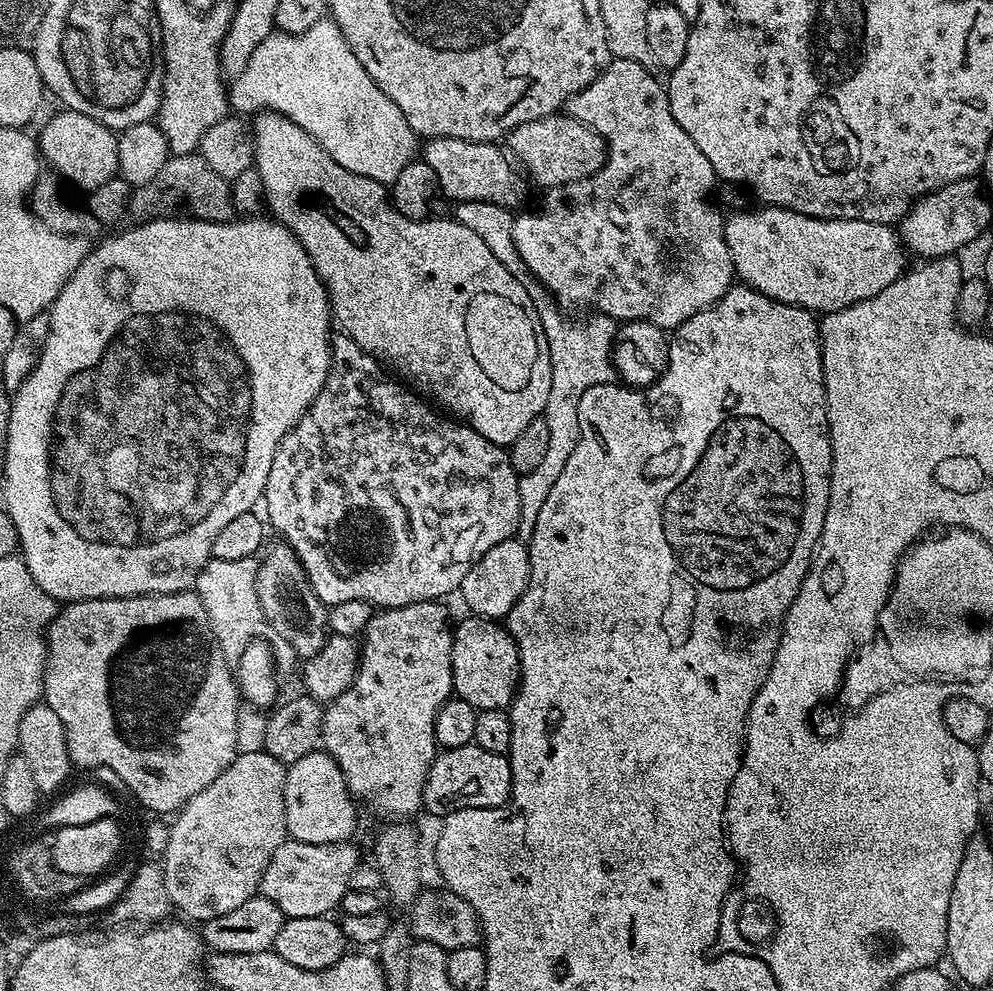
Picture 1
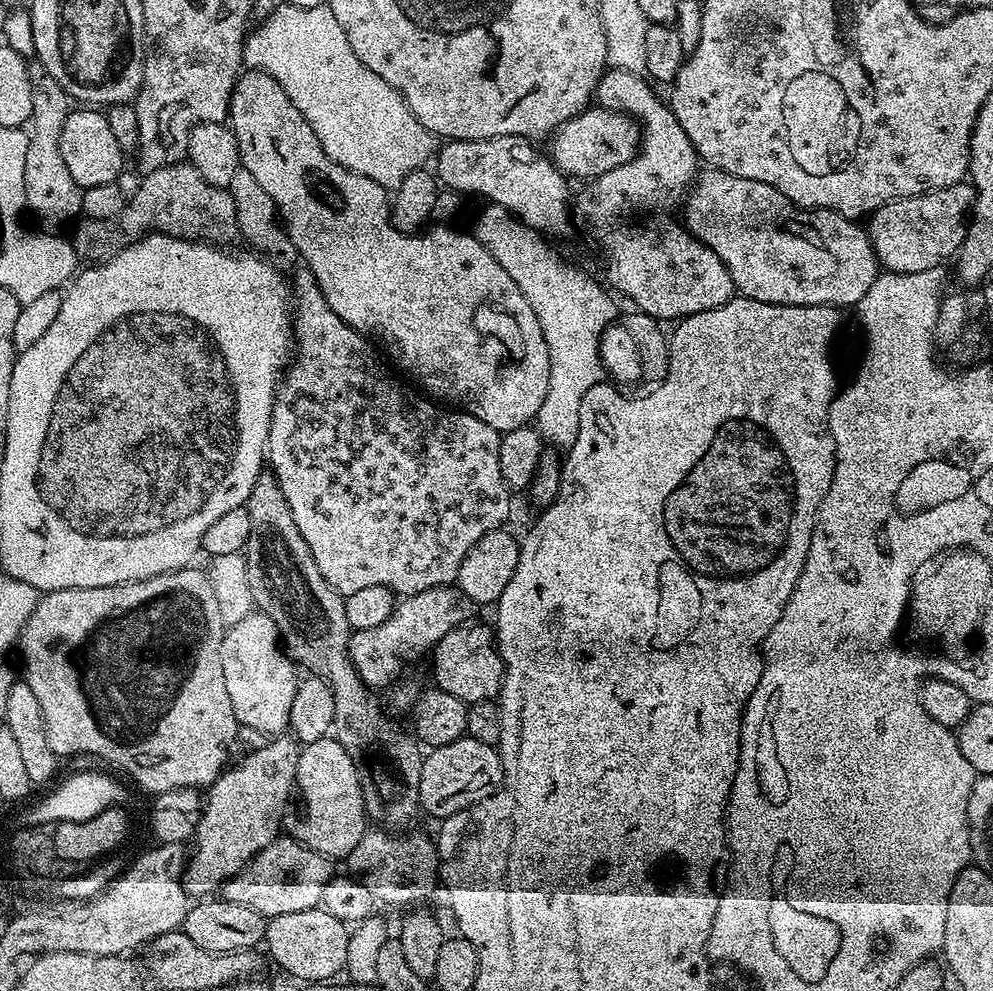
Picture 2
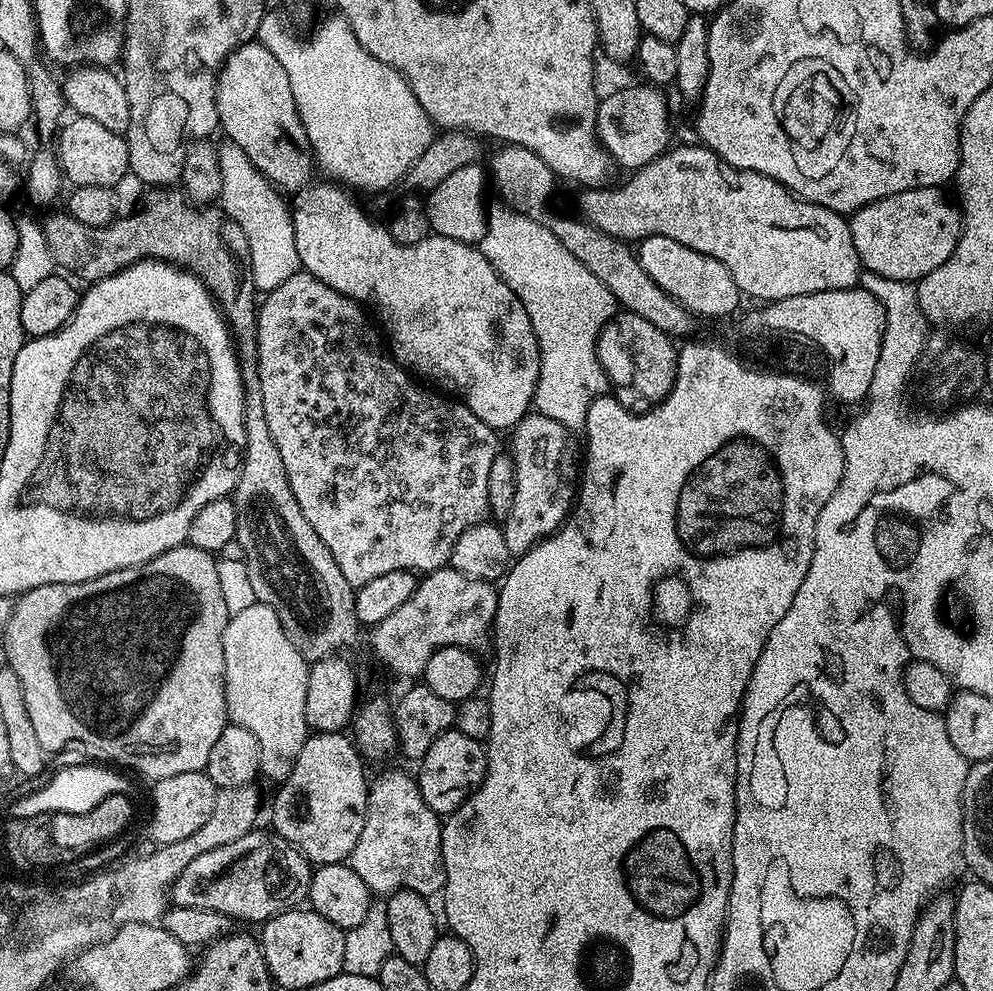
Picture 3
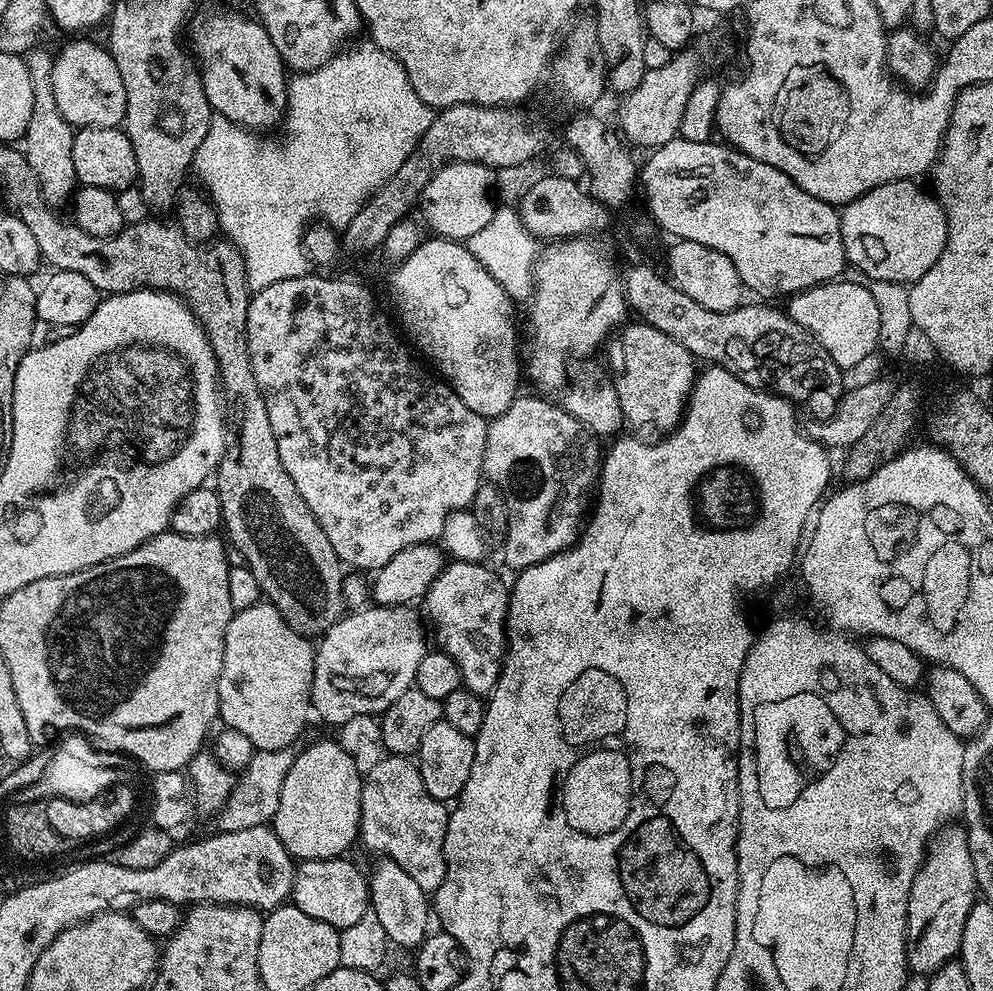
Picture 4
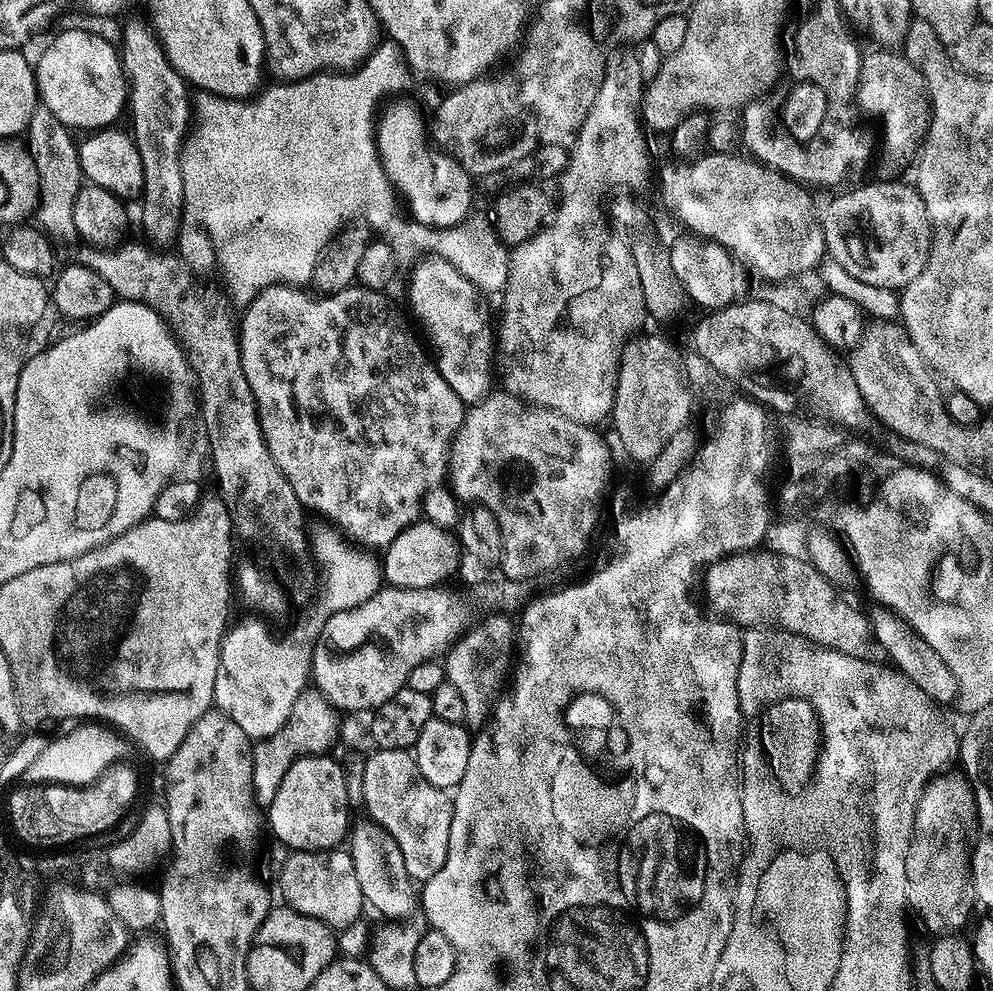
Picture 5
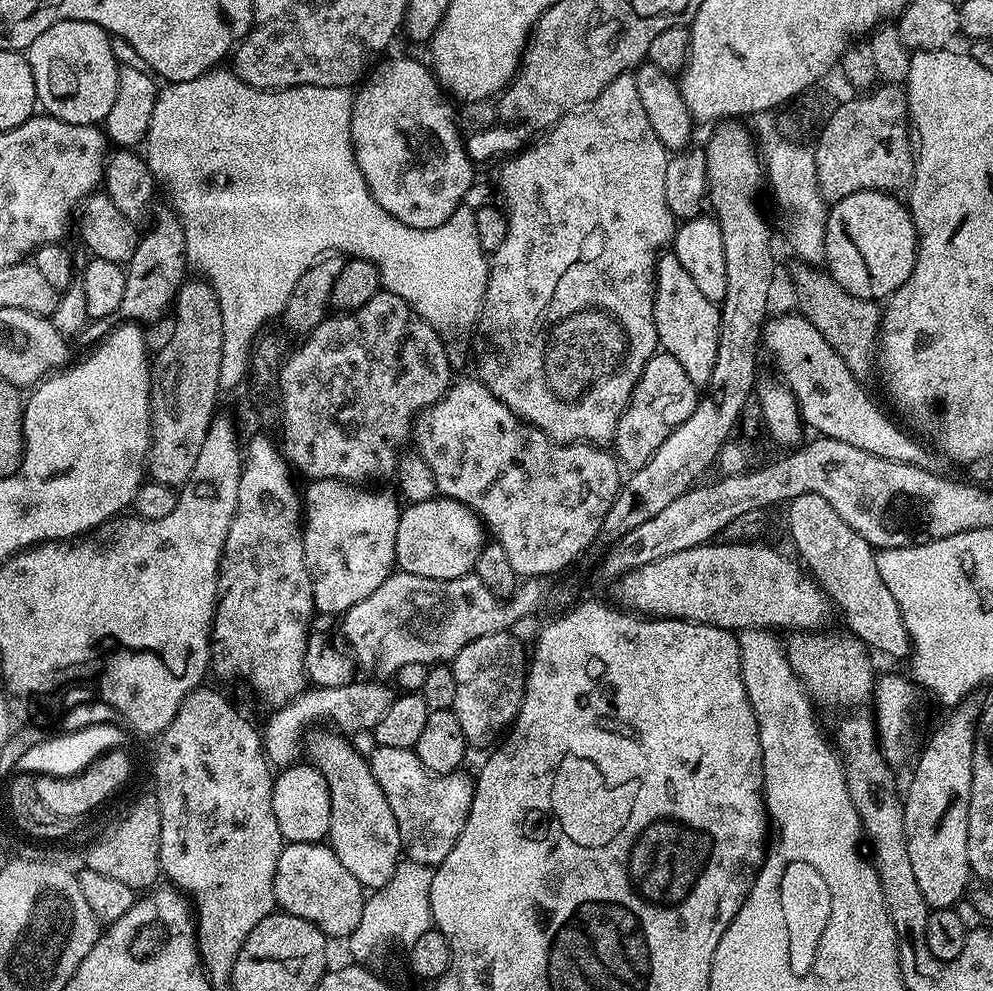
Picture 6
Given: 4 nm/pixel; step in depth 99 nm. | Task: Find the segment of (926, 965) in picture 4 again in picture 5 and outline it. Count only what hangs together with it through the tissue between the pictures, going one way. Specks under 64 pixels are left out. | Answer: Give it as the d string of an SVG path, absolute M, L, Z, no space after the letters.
M937 774L924 785L912 826L912 845L906 854L907 905L920 915L932 934L956 932L968 920L971 904L970 833L976 823L976 799L963 775Z

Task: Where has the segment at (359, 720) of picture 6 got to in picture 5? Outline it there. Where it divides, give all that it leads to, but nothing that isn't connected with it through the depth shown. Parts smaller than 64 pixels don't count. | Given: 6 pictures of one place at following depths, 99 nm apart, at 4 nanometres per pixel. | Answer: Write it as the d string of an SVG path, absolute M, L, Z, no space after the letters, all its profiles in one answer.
M310 686L301 691L283 726L264 740L255 741L252 750L254 766L252 785L256 790L257 803L267 806L274 802L278 786L281 785L287 770L290 770L290 766L298 758L327 753L330 750L328 748L339 739L341 721L339 709L335 708L318 688Z

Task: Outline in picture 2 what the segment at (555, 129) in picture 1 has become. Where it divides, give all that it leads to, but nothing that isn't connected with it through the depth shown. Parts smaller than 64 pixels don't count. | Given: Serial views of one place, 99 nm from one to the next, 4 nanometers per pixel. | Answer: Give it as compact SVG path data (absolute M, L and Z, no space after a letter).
M589 106L577 116L571 116L562 127L551 133L550 159L556 169L569 178L595 178L633 160L640 151L641 135L641 125L626 113Z

